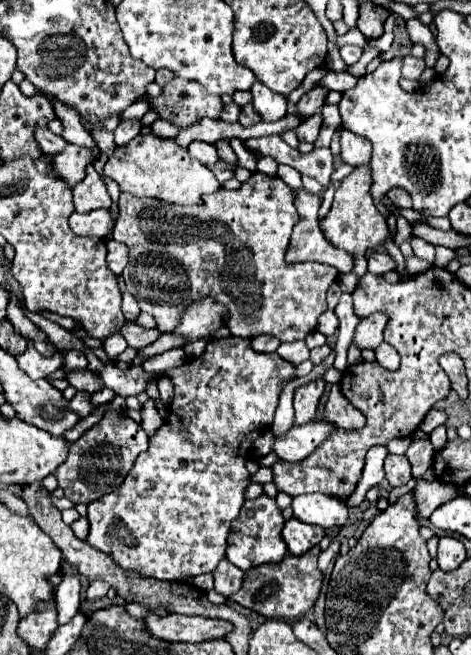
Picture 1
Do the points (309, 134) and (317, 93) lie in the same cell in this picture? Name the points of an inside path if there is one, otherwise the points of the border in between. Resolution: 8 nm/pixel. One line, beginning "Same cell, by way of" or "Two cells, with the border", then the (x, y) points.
Two cells, with the border (301, 119), (308, 118), (308, 116), (313, 116), (314, 114), (320, 113)

